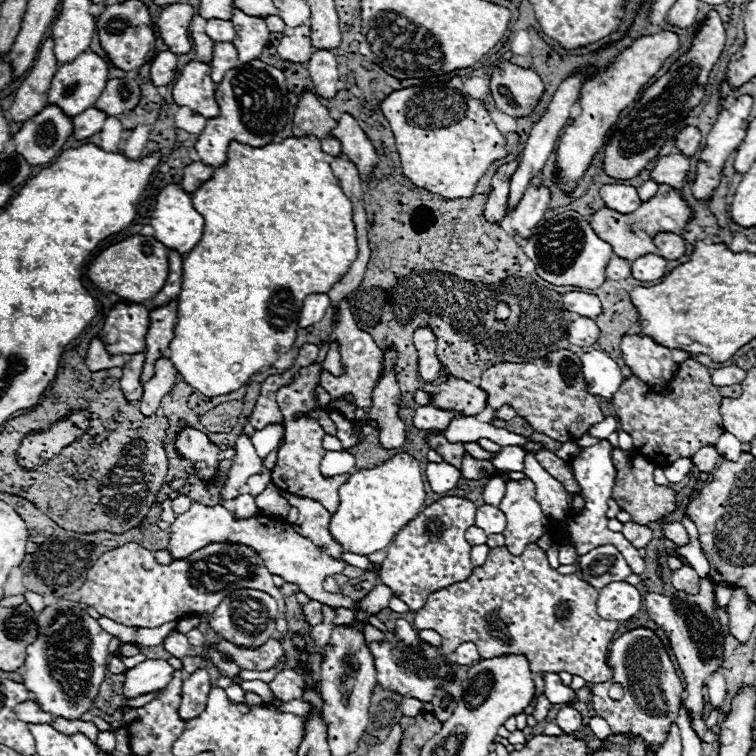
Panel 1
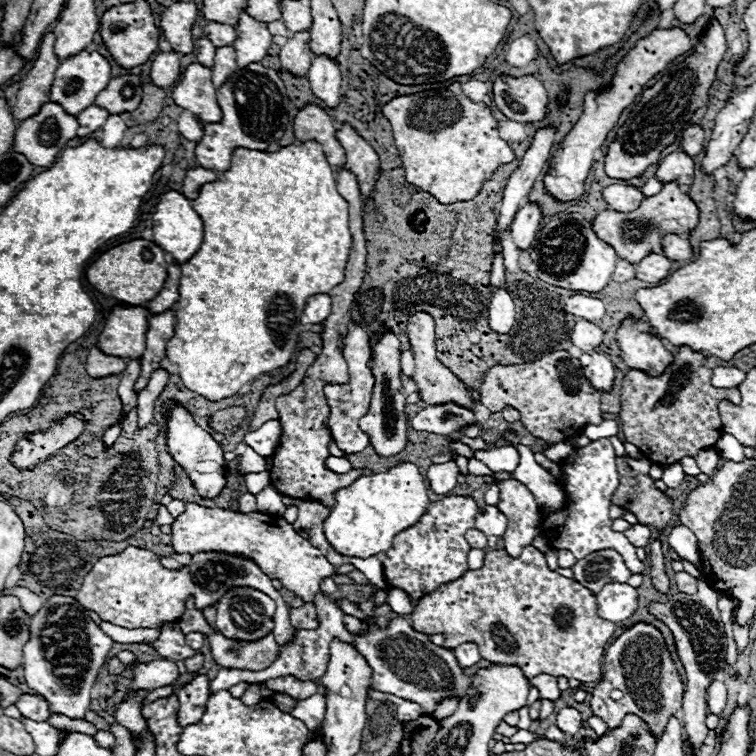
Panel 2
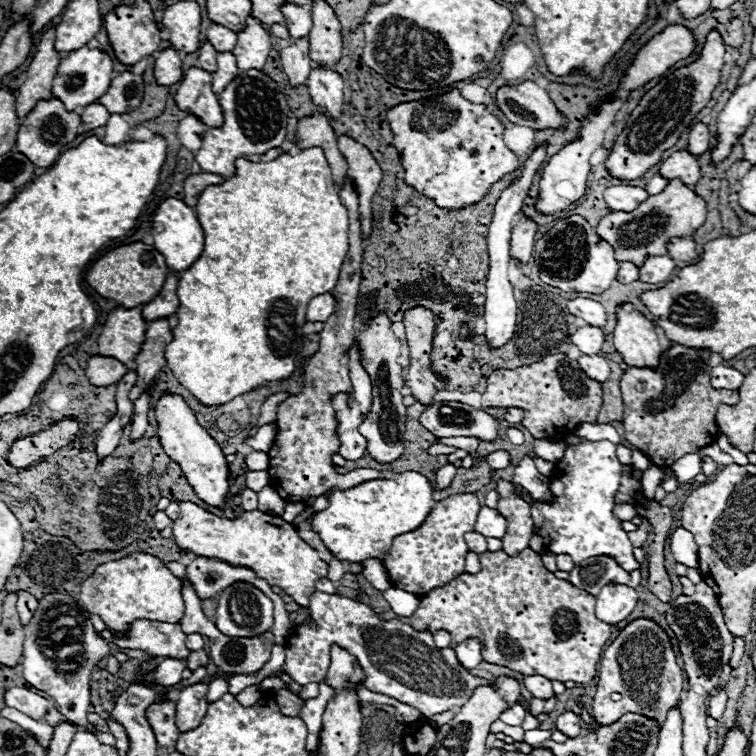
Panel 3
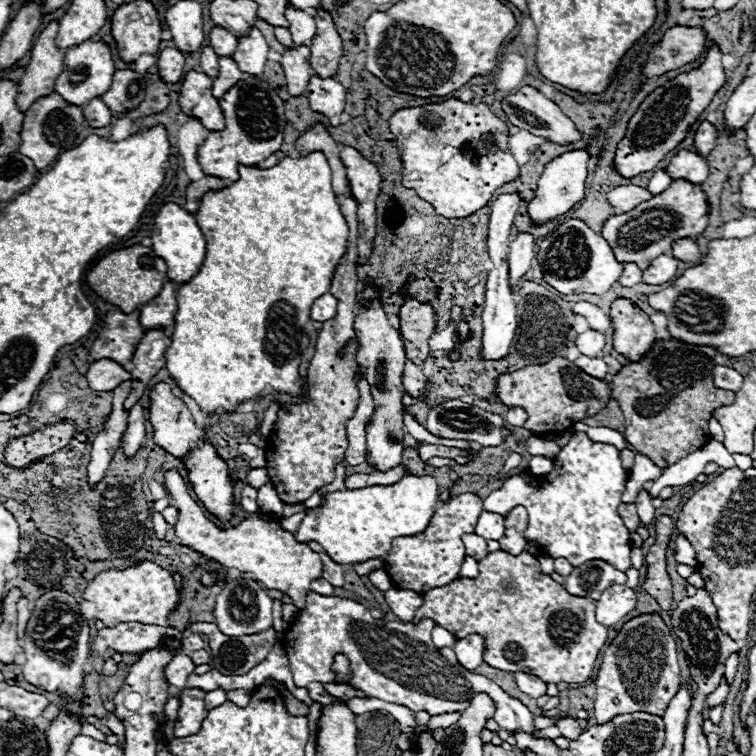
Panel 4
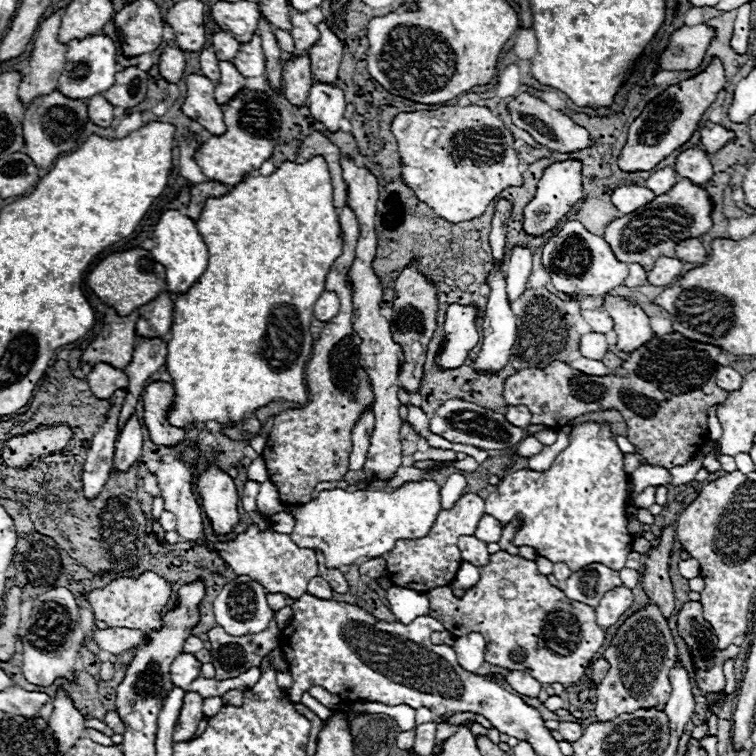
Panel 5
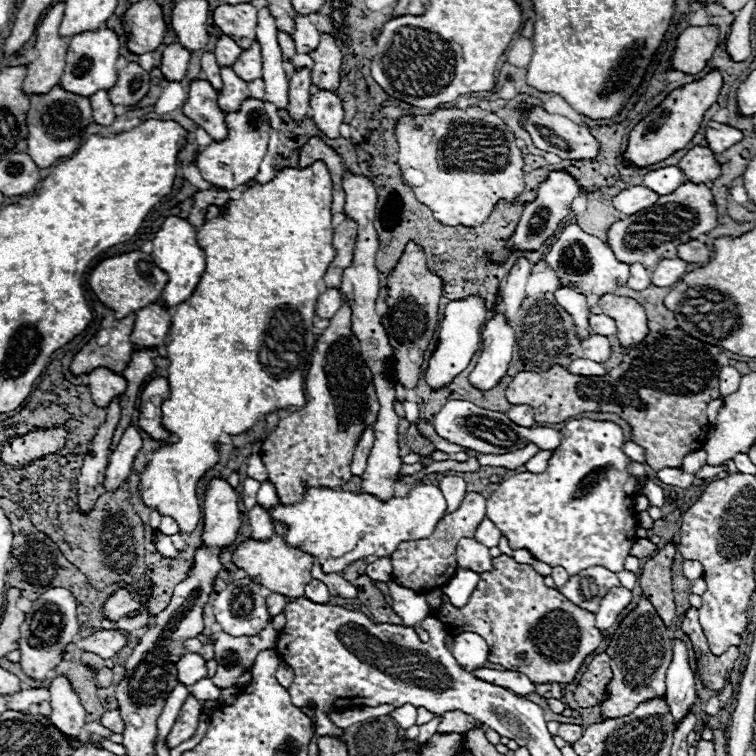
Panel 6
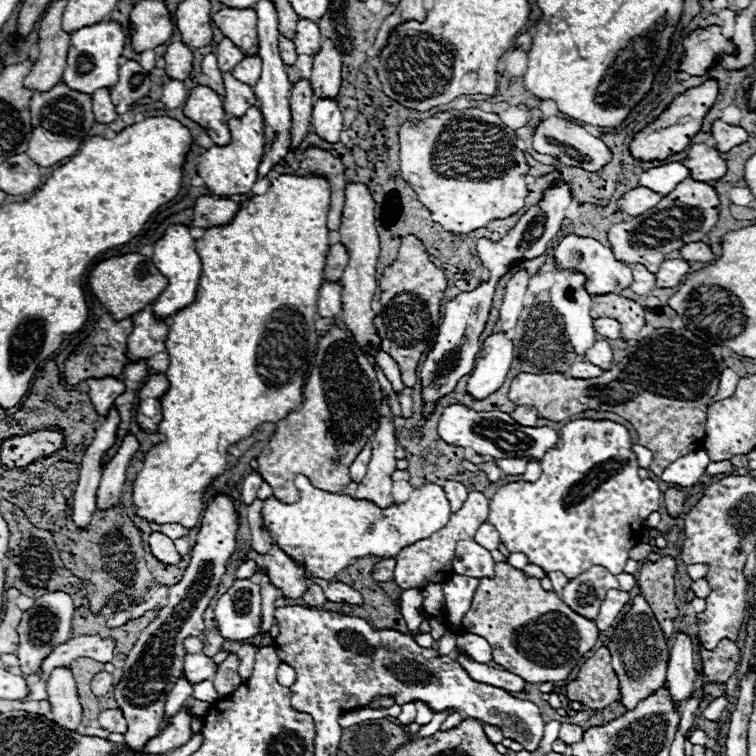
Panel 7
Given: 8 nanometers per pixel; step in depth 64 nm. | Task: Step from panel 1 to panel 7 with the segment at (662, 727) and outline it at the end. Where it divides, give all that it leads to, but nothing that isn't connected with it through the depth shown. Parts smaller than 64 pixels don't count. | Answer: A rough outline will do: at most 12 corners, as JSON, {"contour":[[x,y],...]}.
{"contour":[[636,596],[608,642],[620,702],[666,684],[670,644]]}

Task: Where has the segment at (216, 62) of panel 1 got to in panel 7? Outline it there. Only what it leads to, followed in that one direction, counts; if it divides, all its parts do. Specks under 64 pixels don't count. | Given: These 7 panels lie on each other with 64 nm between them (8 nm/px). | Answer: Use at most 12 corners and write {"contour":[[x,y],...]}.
{"contour":[[222,72],[222,108],[230,118],[256,104],[252,88]]}

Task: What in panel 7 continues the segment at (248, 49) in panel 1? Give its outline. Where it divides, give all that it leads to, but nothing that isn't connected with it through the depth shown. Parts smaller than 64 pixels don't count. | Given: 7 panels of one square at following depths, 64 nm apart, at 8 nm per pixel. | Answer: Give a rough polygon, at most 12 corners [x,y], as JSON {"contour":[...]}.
{"contour":[[244,56],[232,70],[234,78],[254,86],[260,78],[260,60]]}

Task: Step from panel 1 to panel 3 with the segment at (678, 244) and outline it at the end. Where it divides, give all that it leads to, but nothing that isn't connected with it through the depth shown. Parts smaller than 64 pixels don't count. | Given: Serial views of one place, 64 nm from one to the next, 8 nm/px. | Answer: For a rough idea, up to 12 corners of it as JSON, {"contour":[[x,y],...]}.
{"contour":[[670,238],[668,256],[696,260],[692,238]]}

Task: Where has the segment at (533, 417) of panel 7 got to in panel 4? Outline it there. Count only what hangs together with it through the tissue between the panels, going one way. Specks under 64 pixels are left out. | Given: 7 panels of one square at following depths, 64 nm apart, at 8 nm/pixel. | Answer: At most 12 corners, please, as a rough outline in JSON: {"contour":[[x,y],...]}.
{"contour":[[516,408],[508,410],[504,416],[512,426],[524,426],[528,418],[526,410]]}

